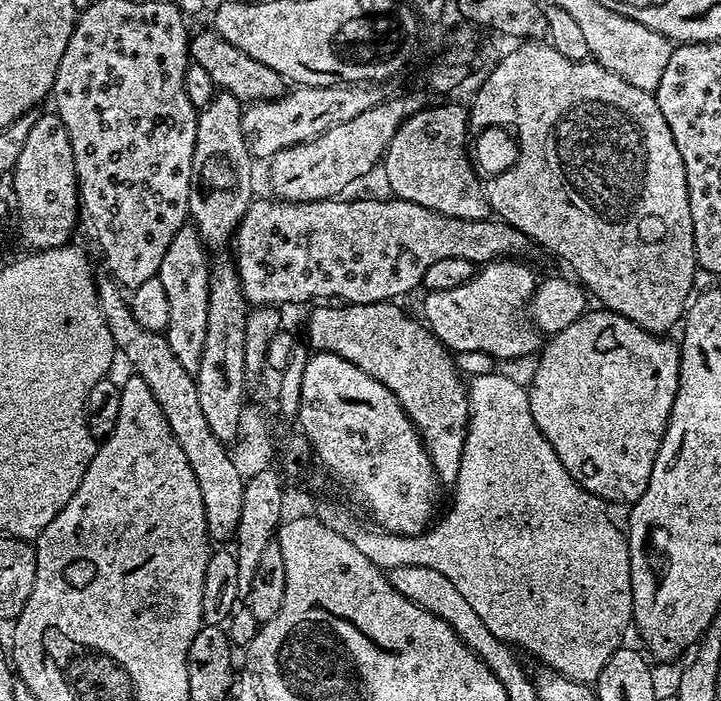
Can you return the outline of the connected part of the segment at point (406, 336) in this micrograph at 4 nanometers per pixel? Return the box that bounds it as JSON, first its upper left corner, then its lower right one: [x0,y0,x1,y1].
[308,302,470,485]

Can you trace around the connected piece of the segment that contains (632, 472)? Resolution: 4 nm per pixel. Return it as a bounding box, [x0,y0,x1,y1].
[528,310,680,506]

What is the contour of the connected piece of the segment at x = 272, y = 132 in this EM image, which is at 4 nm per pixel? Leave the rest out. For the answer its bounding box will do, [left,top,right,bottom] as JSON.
[243,84,384,160]

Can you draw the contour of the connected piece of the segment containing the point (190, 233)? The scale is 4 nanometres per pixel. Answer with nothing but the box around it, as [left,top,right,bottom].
[158,226,210,374]

